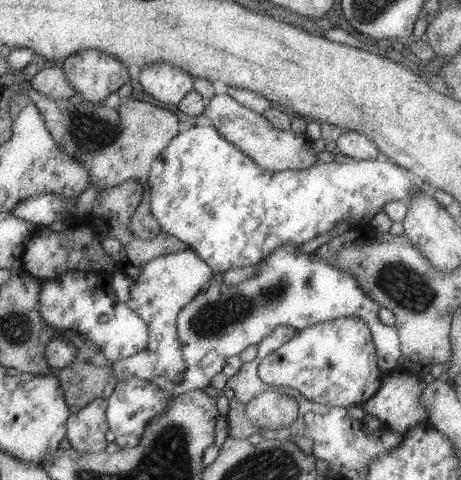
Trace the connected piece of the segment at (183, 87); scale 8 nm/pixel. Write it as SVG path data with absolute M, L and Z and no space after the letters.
M149 64L140 68L138 81L143 90L165 106L177 106L192 89L193 77L169 64Z

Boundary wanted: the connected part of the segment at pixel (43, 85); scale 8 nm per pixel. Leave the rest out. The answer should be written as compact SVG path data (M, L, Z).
M47 64L42 70L28 81L33 90L47 96L47 98L57 98L57 100L67 100L75 93L75 90L67 84L63 71L59 65Z

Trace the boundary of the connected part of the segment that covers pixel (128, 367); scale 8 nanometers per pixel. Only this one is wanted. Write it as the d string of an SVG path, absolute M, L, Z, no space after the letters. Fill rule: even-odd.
M189 247L143 264L139 276L135 280L130 279L129 300L126 305L146 324L147 346L137 358L113 361L111 374L117 381L129 377L149 380L157 376L179 380L179 376L183 376L183 358L175 328L176 316L183 305L203 289L211 278L211 273L208 263L203 262Z

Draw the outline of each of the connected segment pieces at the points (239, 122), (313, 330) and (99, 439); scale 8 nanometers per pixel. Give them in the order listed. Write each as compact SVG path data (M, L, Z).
M213 95L203 109L205 118L211 120L212 127L237 150L248 156L263 170L279 172L287 169L305 170L315 164L315 152L311 150L311 140L304 134L293 134L290 130L279 130L269 124L263 115L257 114L235 102L231 96Z
M352 316L335 318L329 322L313 324L302 331L295 331L295 336L292 336L291 340L260 359L256 376L267 386L288 386L311 402L343 408L361 406L377 392L382 379L371 331L363 320Z
M94 398L66 420L66 437L70 448L77 453L101 452L107 445L105 432L108 424L105 416L106 399Z

